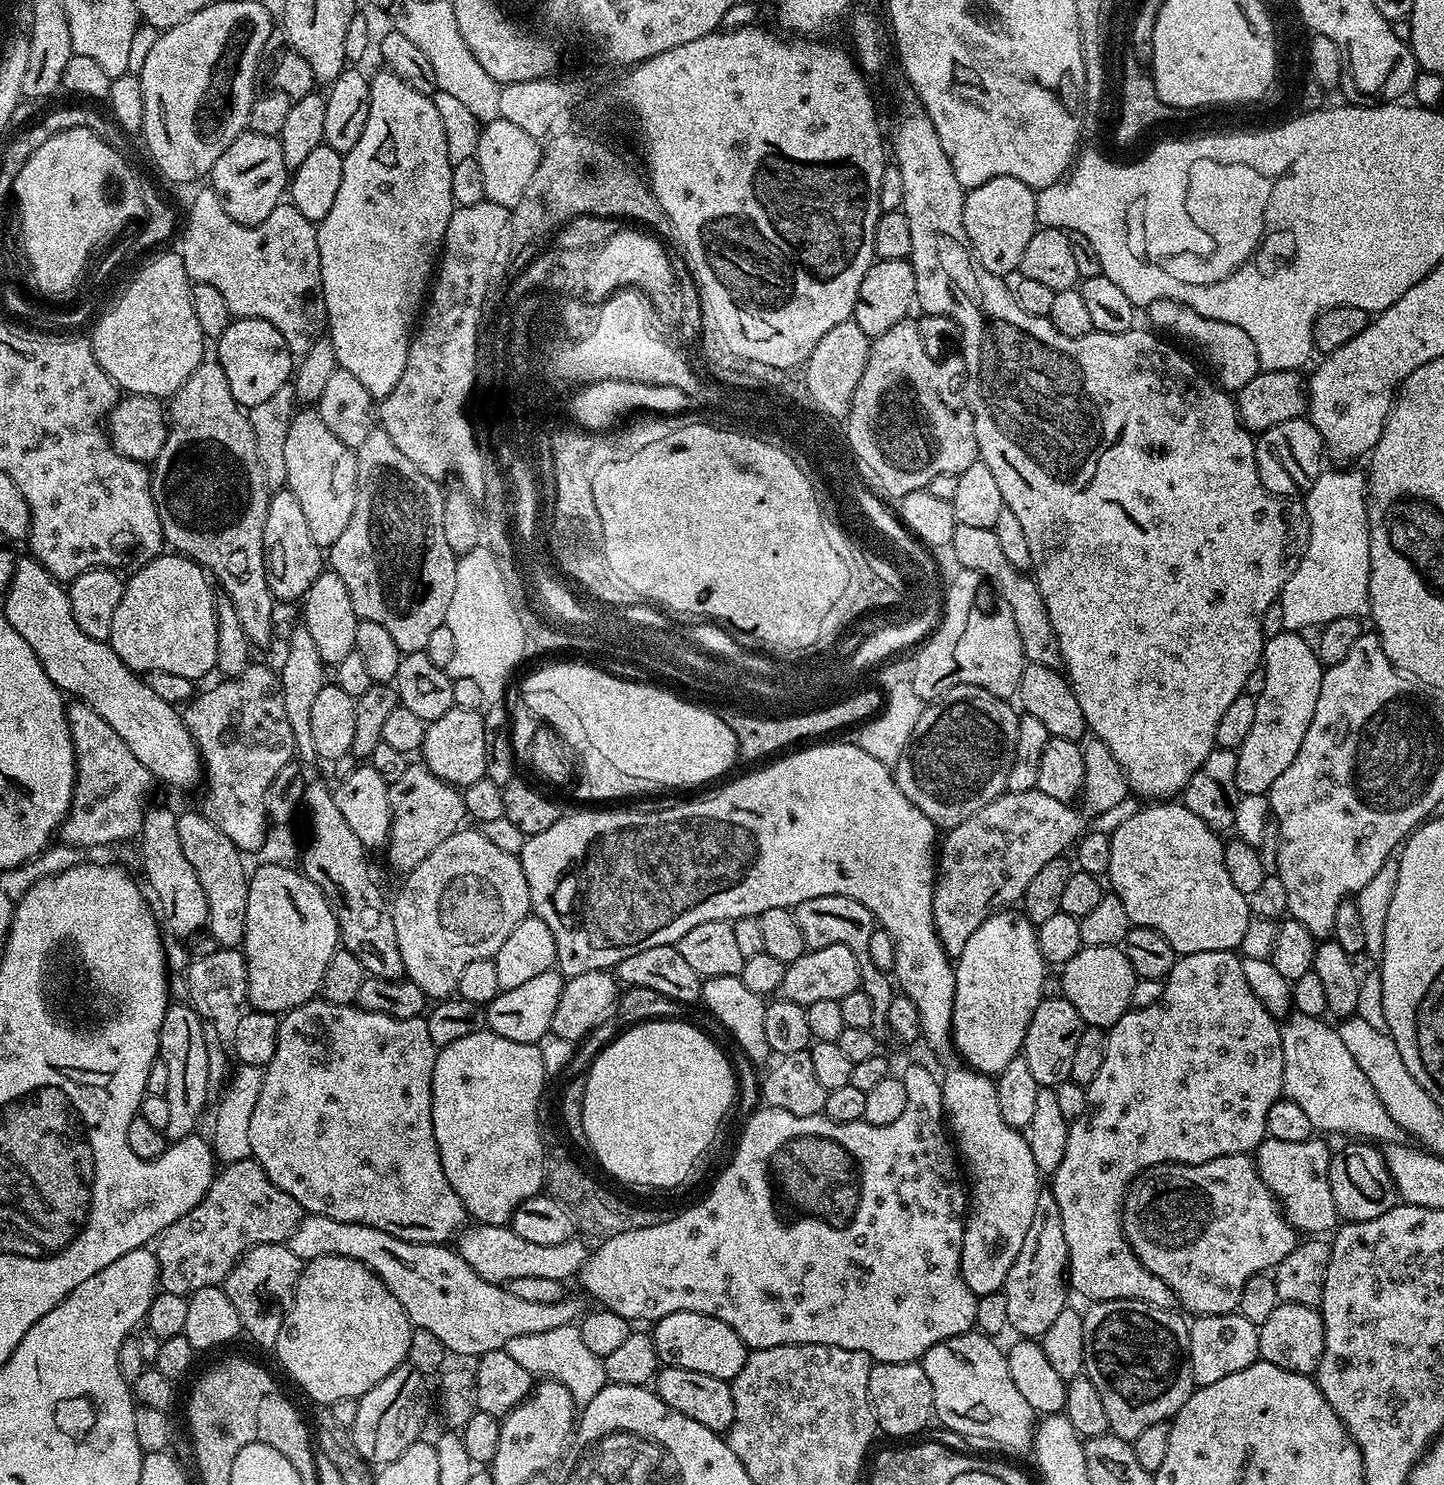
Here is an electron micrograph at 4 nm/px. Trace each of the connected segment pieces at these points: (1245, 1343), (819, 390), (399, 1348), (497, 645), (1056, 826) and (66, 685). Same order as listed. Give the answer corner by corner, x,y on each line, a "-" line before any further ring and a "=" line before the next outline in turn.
1239,1311
1227,1312
1221,1316
1195,1317
1188,1329
1193,1385
1210,1386
1210,1382
1219,1382
1229,1374
1238,1374
1238,1370
1246,1370
1246,1366
1260,1359
1259,1337
1259,1327
1241,1316
=
853,319
838,322
838,326
827,331
818,346
814,346
802,368
805,384
803,387
806,389
807,399
825,416
839,421
847,417
854,390
858,390
858,378
862,378
862,370
866,370
866,358
871,349
870,337
=
323,1256
303,1265
292,1303
284,1314
282,1330
278,1330
274,1353
292,1375
293,1382
300,1384
310,1399
331,1406
342,1398
365,1396
386,1374
405,1363
413,1327
398,1298
390,1294
388,1287
366,1265
354,1258
=
470,550
456,561
454,574
454,598
450,598
450,610
444,622
450,626
454,634
454,658
450,658
447,673
453,680
471,678
482,689
485,705
499,704
505,698
508,679
520,665
516,656
520,656
520,624
516,624
516,616
512,616
512,604
508,604
508,596
504,596
504,580
500,580
500,572
496,572
496,564
492,564
492,556
488,552
=
1037,788
1025,792
1005,791
994,802
982,806
966,822
947,829
945,838
938,848
938,871
932,889
932,917
938,938
948,952
949,957
959,958
962,950
966,950
966,942
970,942
970,934
986,922
995,912
1007,909
1021,899
1034,879
1034,874
1046,866
1046,862
1059,860
1064,852
1073,847
1086,832
1086,816
1071,803
1050,798
1050,794
1042,794
=
24,554
16,561
12,581
8,591
3,593
2,600
2,610
10,626
14,626
14,630
18,630
22,638
26,638
38,662
42,662
42,670
46,670
50,682
54,682
54,686
69,697
89,704
95,712
102,714
102,718
110,722
110,730
114,730
118,738
122,738
122,742
130,746
130,754
134,754
134,758
138,758
138,762
142,762
142,766
146,766
146,770
150,770
150,774
157,781
165,780
176,788
192,788
196,783
201,783
200,749
193,742
188,727
184,725
184,717
178,711
177,705
158,698
158,694
150,690
147,679
141,678
128,668
126,662
122,662
122,658
114,654
108,641
90,638
90,634
79,628
78,622
74,622
70,598
61,581
53,578
31,555

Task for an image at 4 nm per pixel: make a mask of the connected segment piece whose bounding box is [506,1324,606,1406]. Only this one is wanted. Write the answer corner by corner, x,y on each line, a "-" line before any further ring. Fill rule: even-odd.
576,1324
557,1326
554,1330
542,1330
542,1334
522,1334
518,1338
510,1338
507,1349
510,1358
523,1366
534,1378
556,1380
570,1390
572,1400
577,1406
590,1402
590,1398
598,1395
606,1383
604,1362
598,1354
593,1354
582,1342
582,1334

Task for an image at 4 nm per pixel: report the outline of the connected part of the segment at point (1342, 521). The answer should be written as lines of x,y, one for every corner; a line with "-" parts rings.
1328,470
1321,471
1314,486
1306,489
1302,503
1308,515
1308,545
1298,570
1284,583
1278,597
1281,625
1287,631
1303,633
1304,628
1316,630
1334,618
1364,618
1371,613
1367,490
1363,471

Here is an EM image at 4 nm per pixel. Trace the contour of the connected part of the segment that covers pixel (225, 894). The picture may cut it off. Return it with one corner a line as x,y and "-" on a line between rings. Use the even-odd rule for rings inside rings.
203,811
180,812
177,815
178,842
182,846
182,854
186,854
190,866
194,866
194,874
198,874
198,882
202,882
202,890
206,894
208,907
207,935
212,935
221,948
239,949
244,943
246,934
246,898
248,897
249,869
244,869
245,857
204,816

